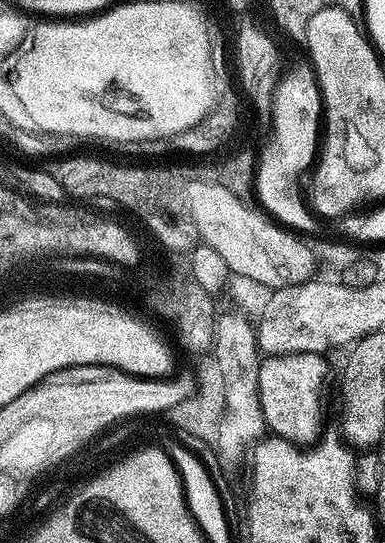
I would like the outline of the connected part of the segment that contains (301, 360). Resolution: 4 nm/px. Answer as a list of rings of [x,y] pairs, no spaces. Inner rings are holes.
[[[291,352],[288,356],[267,356],[259,366],[259,397],[268,429],[292,444],[311,446],[324,435],[323,387],[327,364],[317,352]]]

